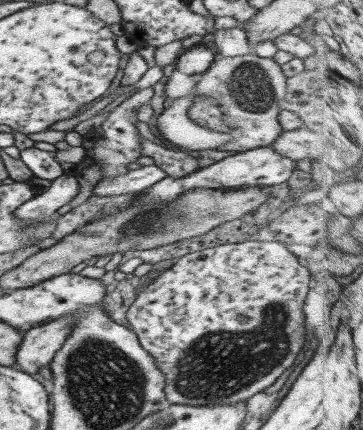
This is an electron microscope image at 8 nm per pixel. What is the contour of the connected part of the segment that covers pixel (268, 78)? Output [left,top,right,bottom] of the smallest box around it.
[194,54,288,150]

